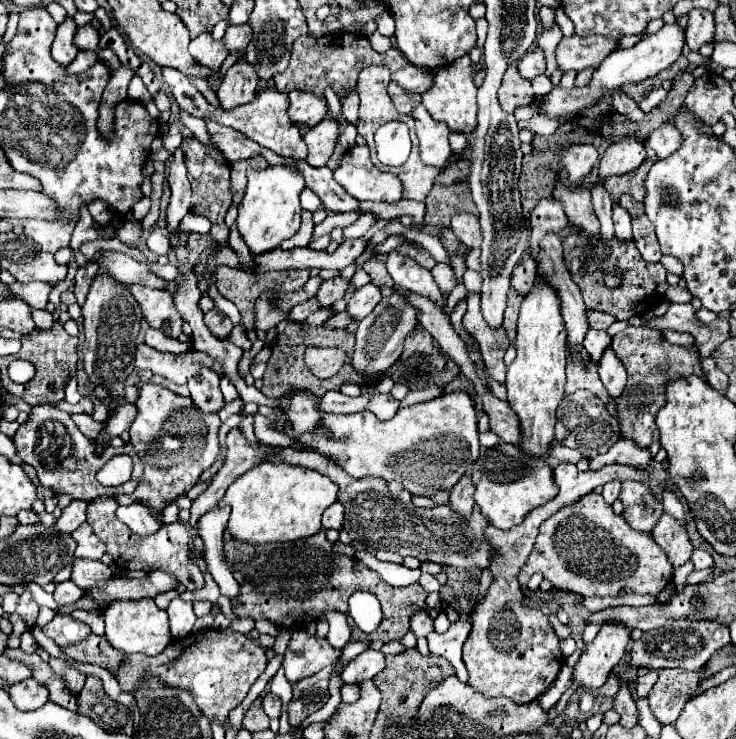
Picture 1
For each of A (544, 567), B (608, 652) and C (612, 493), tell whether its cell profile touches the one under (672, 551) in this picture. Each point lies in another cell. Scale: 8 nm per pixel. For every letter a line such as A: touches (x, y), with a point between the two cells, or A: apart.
A: touches (662, 549)
B: apart
C: apart

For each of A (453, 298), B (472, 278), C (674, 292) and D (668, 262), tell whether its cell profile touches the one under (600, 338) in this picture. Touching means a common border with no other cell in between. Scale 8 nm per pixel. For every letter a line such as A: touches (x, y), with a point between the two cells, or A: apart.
A: apart
B: apart
C: apart
D: apart

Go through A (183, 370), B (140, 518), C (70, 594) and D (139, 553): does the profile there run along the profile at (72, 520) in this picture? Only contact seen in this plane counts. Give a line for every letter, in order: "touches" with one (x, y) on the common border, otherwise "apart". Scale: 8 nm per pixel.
A: apart
B: apart
C: apart
D: touches (85, 511)

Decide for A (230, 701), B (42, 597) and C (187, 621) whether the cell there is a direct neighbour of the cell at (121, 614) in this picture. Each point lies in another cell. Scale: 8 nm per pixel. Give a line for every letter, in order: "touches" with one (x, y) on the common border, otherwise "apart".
A: touches (150, 655)
B: apart
C: touches (168, 623)

